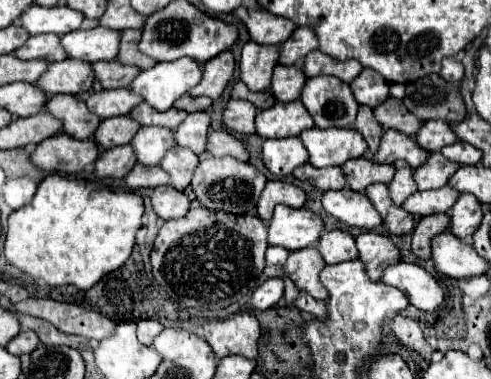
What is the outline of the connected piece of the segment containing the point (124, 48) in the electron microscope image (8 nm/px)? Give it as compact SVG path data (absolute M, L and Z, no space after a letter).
M126 29L122 31L122 39L120 39L120 51L116 55L116 61L122 65L134 65L140 71L142 69L150 69L156 65L154 59L138 53L138 39L140 39L142 31L140 29Z

